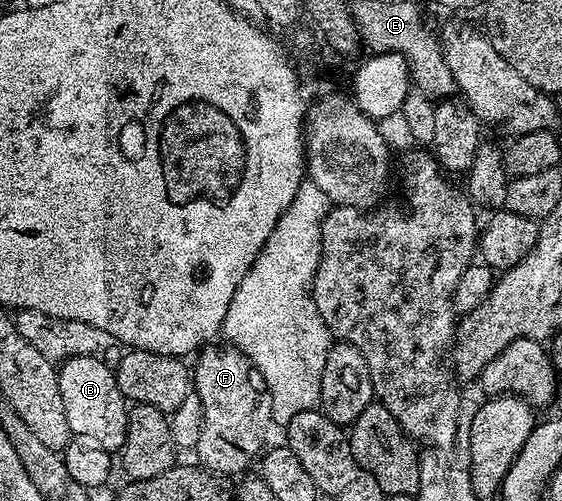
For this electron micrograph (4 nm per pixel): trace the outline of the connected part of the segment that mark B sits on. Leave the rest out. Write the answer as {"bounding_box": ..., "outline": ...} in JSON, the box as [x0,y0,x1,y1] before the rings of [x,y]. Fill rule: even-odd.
{"bounding_box":[58,355,128,453],"outline":[[[97,355],[72,357],[58,367],[58,384],[60,385],[60,398],[64,401],[64,413],[68,416],[68,425],[71,432],[76,435],[94,438],[99,445],[111,453],[121,452],[126,436],[126,416],[128,414],[128,400],[120,393],[118,376],[115,368],[105,363],[105,358]]]}

